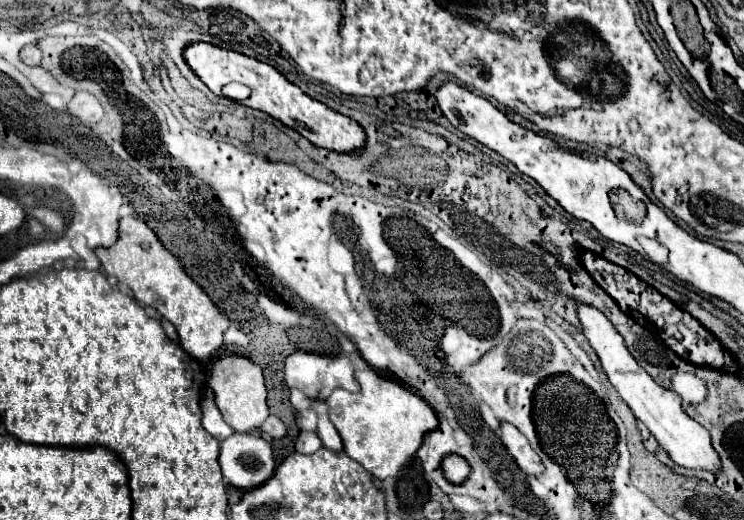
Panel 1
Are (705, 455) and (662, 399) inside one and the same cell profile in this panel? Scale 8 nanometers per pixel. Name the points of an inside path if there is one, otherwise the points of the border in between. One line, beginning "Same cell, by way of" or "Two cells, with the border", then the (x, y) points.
Same cell, by way of (674, 431)

